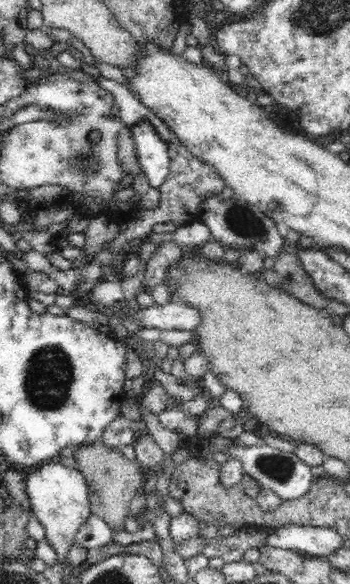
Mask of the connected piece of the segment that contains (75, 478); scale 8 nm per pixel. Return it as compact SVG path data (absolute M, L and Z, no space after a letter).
M59 459L50 460L32 468L27 474L26 495L33 506L31 516L40 521L44 527L44 539L56 552L56 563L64 563L70 547L75 544L77 533L91 515L86 479L77 468L66 467L59 463Z

